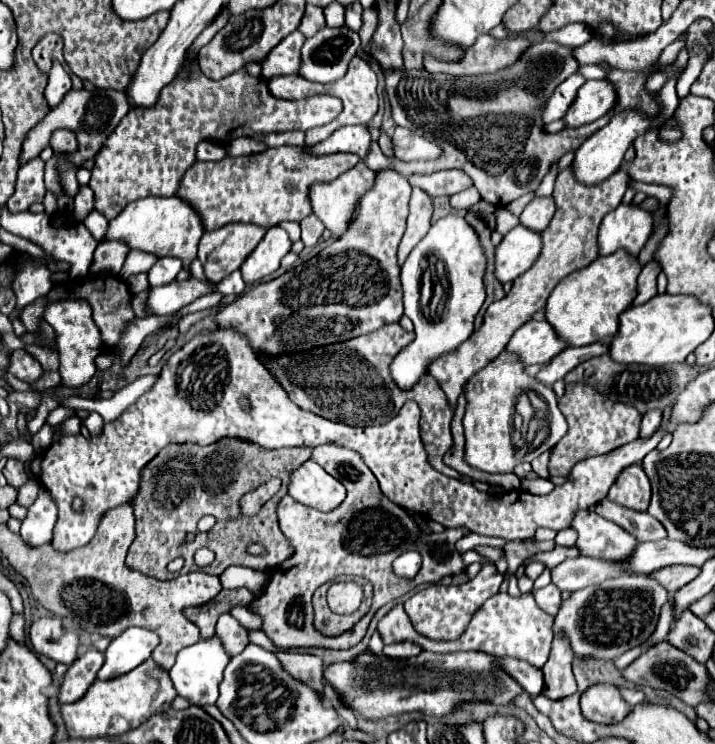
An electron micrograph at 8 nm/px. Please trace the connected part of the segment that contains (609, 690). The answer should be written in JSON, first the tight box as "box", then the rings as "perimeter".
{"box":[581,684,631,724],"perimeter":[[[591,684],[581,694],[583,716],[601,724],[613,724],[623,720],[631,706],[621,698],[613,684]]]}

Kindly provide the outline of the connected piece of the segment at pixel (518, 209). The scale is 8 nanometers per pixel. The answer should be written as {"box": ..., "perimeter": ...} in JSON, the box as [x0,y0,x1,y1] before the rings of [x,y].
{"box":[506,192,535,216],"perimeter":[[[534,192],[526,194],[506,206],[506,208],[515,216],[519,216],[525,206],[535,197]]]}

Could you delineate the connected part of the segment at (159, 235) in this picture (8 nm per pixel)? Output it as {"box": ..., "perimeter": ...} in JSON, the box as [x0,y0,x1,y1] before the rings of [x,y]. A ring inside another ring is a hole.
{"box":[105,196,205,272],"perimeter":[[[149,196],[143,200],[135,200],[119,216],[115,216],[115,220],[109,220],[105,240],[121,240],[129,248],[155,254],[158,258],[177,256],[179,260],[183,260],[183,270],[189,272],[191,262],[197,258],[197,242],[203,232],[205,230],[199,216],[187,202],[179,198]]]}

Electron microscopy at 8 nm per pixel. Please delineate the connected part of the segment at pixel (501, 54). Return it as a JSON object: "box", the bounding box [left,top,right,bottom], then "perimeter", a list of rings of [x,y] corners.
{"box":[425,34,531,76],"perimeter":[[[485,34],[469,50],[465,50],[459,62],[447,64],[431,56],[425,56],[425,68],[429,72],[445,72],[445,74],[457,74],[457,76],[463,76],[463,74],[477,76],[477,74],[499,72],[515,64],[515,60],[519,60],[519,56],[523,56],[523,52],[529,46],[531,42],[525,42],[525,40],[497,40]]]}

